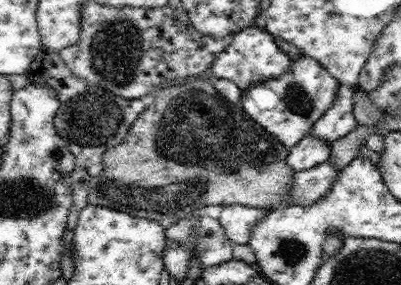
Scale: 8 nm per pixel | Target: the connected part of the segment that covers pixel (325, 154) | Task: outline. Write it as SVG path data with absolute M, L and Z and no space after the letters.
M308 133L290 149L287 162L295 173L298 173L324 163L329 160L330 155L332 155L331 147L315 135Z

